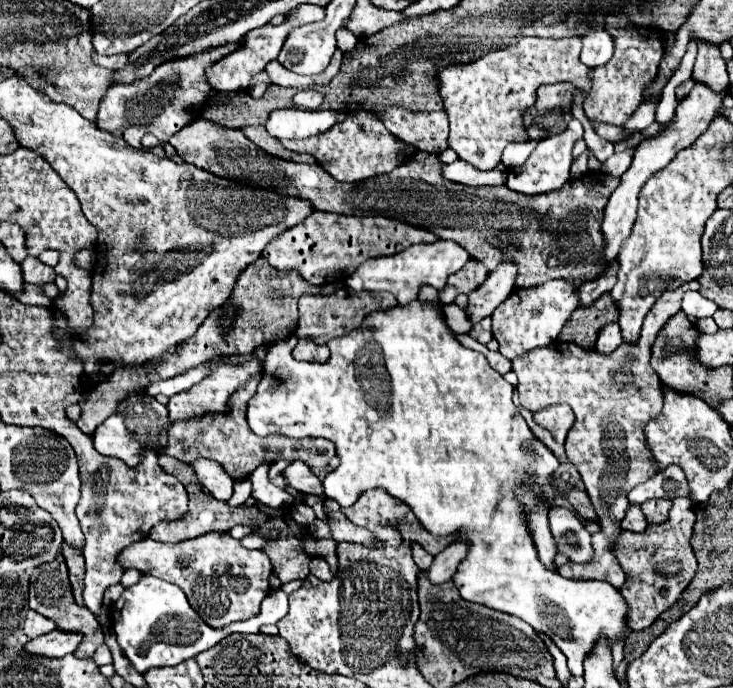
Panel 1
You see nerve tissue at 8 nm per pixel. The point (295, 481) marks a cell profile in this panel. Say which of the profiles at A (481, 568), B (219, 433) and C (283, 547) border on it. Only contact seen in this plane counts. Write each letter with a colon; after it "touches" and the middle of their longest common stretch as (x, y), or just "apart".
A: touches (323, 489)
B: touches (303, 462)
C: apart

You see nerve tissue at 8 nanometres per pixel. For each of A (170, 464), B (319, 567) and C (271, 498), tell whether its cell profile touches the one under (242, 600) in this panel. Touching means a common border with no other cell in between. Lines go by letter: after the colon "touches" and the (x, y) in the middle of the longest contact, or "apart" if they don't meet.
A: touches (189, 539)
B: apart
C: apart

